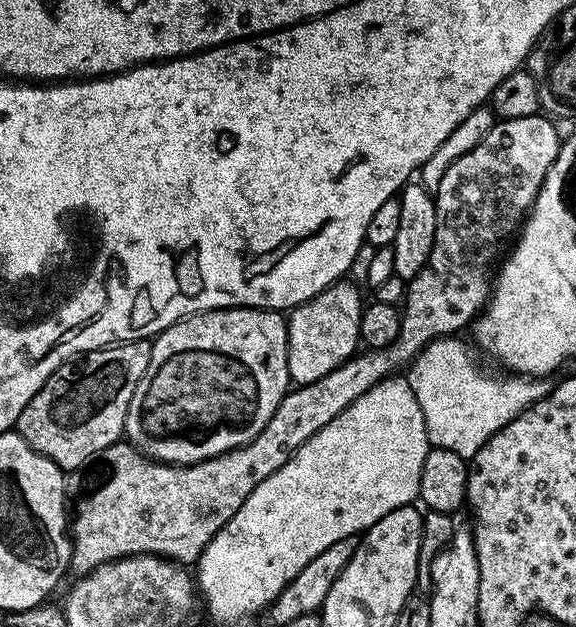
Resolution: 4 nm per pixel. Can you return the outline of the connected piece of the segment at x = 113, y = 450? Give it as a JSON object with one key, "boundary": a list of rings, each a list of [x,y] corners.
{"boundary":[[[539,112],[522,116],[521,119],[498,120],[490,128],[490,132],[482,136],[482,144],[470,148],[466,156],[460,156],[446,170],[446,176],[435,187],[438,224],[434,248],[422,272],[418,272],[418,276],[414,276],[407,283],[408,307],[405,305],[402,310],[398,340],[381,350],[357,353],[338,368],[334,368],[334,372],[322,376],[322,380],[314,380],[314,384],[289,389],[278,404],[268,427],[250,444],[239,446],[237,450],[231,450],[217,458],[207,458],[193,466],[174,466],[157,462],[155,458],[141,454],[127,440],[118,441],[106,448],[102,461],[108,465],[108,479],[74,510],[74,517],[70,522],[71,569],[77,570],[77,575],[83,576],[108,562],[133,558],[135,554],[154,554],[158,558],[181,564],[195,563],[206,544],[210,544],[212,537],[226,525],[230,516],[234,516],[234,512],[238,512],[238,508],[246,504],[246,496],[250,496],[250,492],[254,492],[254,488],[262,484],[266,476],[278,472],[282,464],[289,462],[292,453],[302,444],[306,444],[306,440],[310,440],[314,432],[326,428],[326,424],[330,424],[330,420],[334,420],[338,412],[354,404],[354,400],[358,400],[362,392],[374,388],[374,384],[384,378],[399,375],[405,368],[411,367],[412,361],[436,338],[456,336],[461,333],[463,326],[471,327],[492,297],[494,279],[505,253],[504,242],[511,243],[519,235],[524,219],[536,203],[538,192],[546,180],[546,172],[550,172],[550,164],[554,164],[558,156],[560,143],[553,119]]]}

